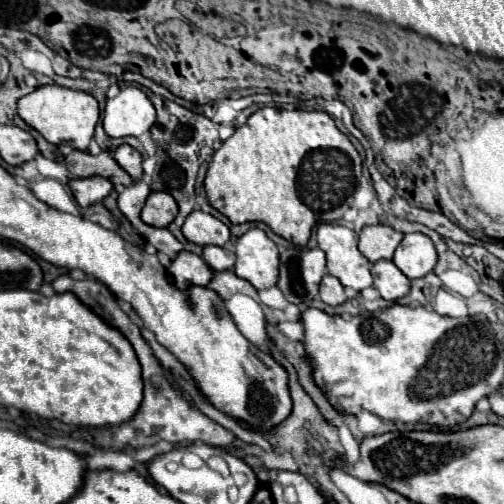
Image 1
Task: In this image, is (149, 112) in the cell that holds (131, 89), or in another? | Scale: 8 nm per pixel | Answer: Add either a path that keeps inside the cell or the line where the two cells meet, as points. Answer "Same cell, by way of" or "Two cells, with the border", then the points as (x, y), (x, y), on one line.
Same cell, by way of (138, 101)

